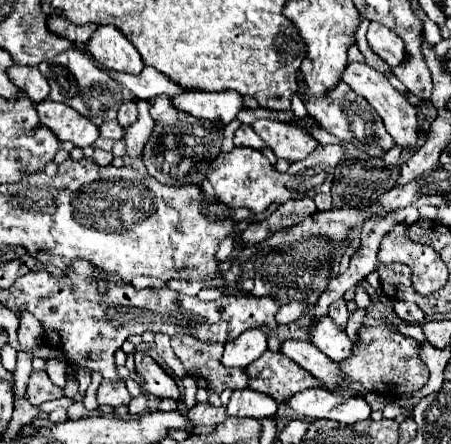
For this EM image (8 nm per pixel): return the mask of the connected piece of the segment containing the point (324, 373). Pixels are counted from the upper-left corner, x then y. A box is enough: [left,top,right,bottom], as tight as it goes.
[280,340,342,390]

